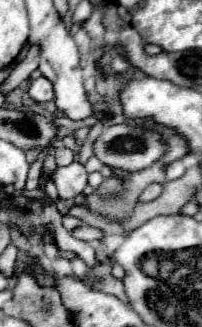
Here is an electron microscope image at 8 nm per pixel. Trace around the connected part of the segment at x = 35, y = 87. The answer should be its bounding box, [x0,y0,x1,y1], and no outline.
[28,76,54,102]

